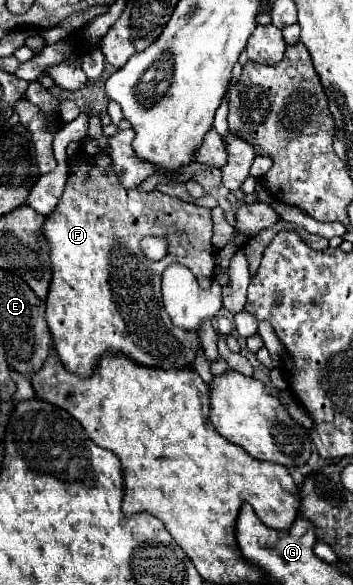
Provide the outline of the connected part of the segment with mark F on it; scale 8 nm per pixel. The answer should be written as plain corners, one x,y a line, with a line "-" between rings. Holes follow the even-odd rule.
82,156
78,158
76,162
72,162
72,170
68,172
68,180
66,180
66,188
64,188
64,194
58,202
58,206
54,208
54,212
50,216
46,216
44,220
44,236
46,236
46,242
50,244
50,264
52,264
52,282
50,282
50,290
48,290
48,296
46,296
46,320
48,320
48,326
50,326
50,332
52,332
52,340
54,340
54,346
58,350
58,356
60,360
64,362
64,366
74,372
74,374
80,374
80,376
88,376
96,364
96,360
106,352
106,350
116,350
116,352
124,352
126,356
130,356
134,362
138,364
146,364
146,366
156,366
156,368
184,368
184,366
192,366
194,362
194,354
196,354
196,348
198,348
198,338
194,336
194,332
186,332
186,330
180,330
176,328
164,306
162,306
162,294
160,294
160,280
162,280
162,272
172,264
172,262
178,262
178,264
184,264
186,268
190,268
190,272
196,276
198,284
202,290
210,288
212,286
212,272
214,272
214,254
212,254
212,218
210,218
210,210
208,208
202,208
198,204
190,204
190,202
184,202
180,198
172,198
172,196
166,196
158,190
152,190
152,192
142,192
140,188
122,188
122,184
118,184
118,178
116,178
116,172
114,168
110,170
104,170
96,164
96,158
94,156
-
144,236
158,236
158,238
164,238
168,242
168,252
162,260
146,260
146,256
142,256
142,248
140,248
140,242

